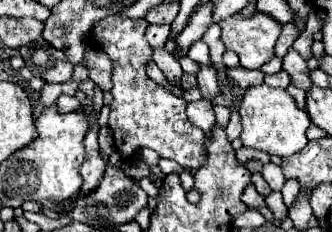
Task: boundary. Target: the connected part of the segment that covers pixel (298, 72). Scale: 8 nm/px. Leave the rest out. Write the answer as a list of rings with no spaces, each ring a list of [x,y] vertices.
[[[290,48],[288,54],[284,56],[284,64],[282,64],[282,68],[292,76],[292,82],[298,84],[300,88],[308,90],[308,88],[312,86],[310,80],[308,80],[308,76],[306,76],[306,60],[304,60],[294,48]]]

